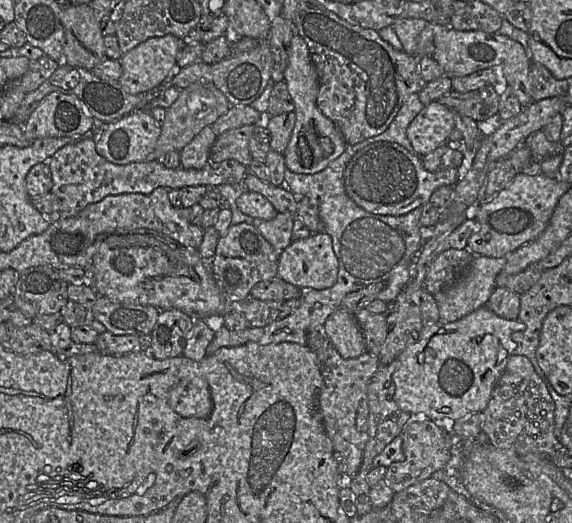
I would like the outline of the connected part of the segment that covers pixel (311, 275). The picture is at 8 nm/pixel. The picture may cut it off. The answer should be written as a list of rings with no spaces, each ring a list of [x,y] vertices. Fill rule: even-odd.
[[[326,232],[311,234],[292,243],[280,254],[277,276],[301,289],[324,290],[331,288],[338,278],[339,263],[333,251],[332,238]]]

